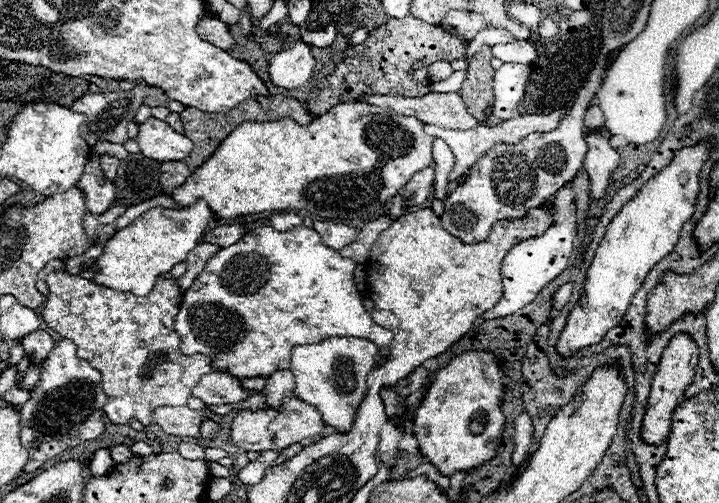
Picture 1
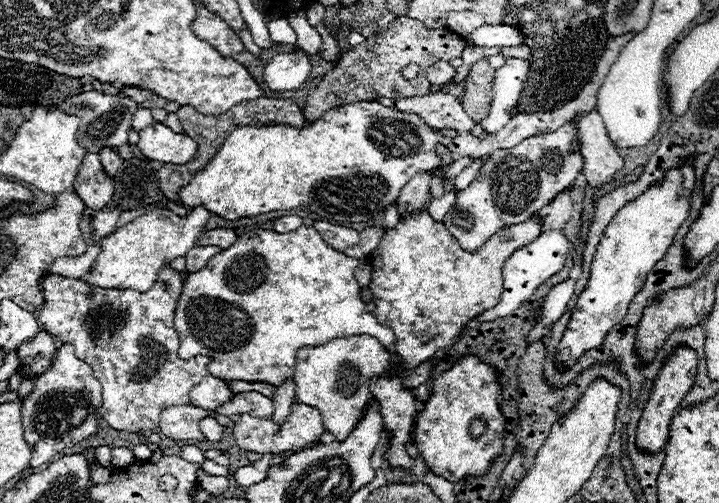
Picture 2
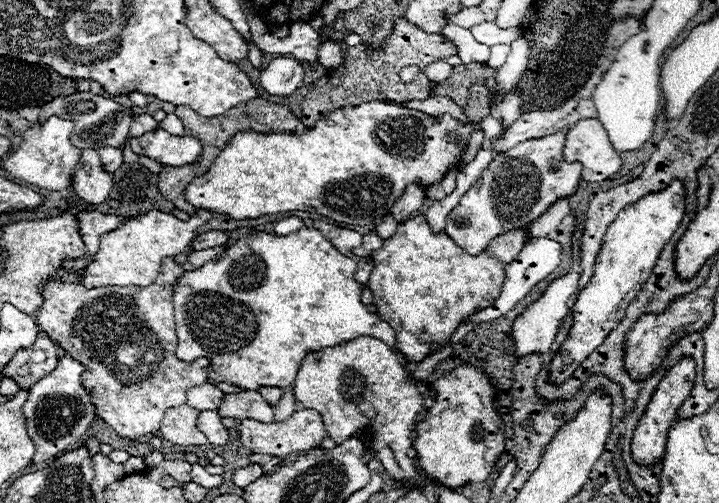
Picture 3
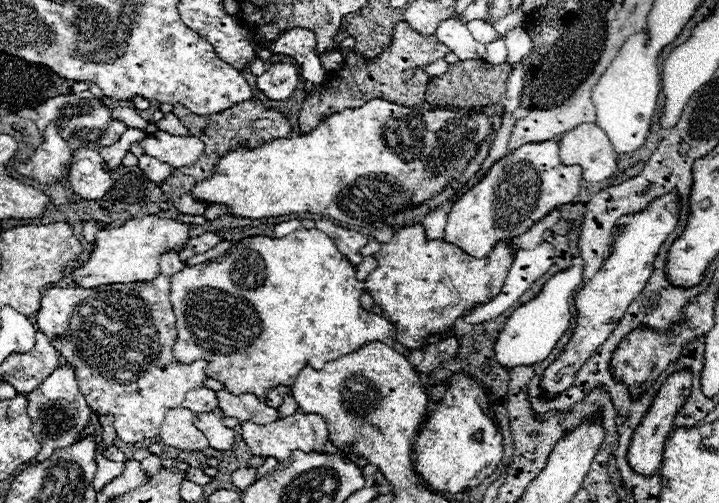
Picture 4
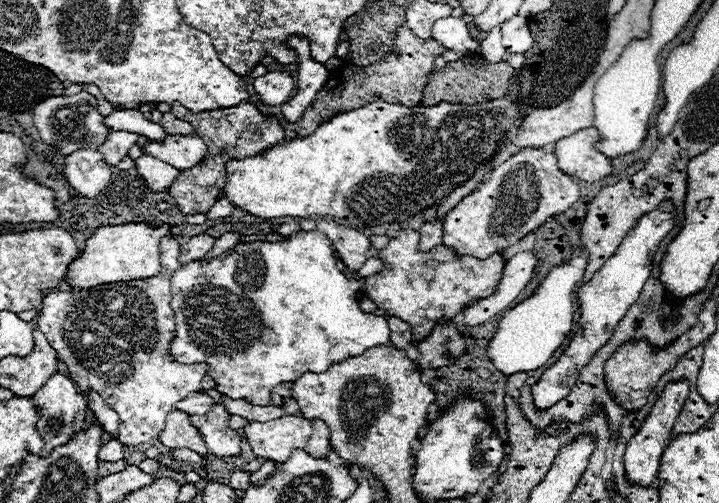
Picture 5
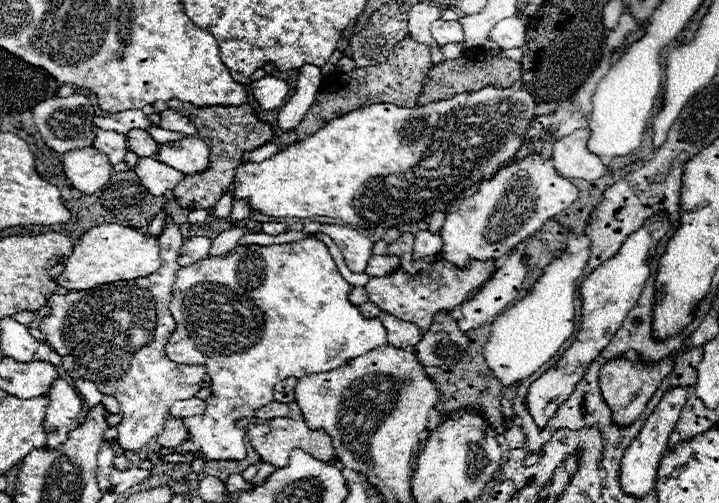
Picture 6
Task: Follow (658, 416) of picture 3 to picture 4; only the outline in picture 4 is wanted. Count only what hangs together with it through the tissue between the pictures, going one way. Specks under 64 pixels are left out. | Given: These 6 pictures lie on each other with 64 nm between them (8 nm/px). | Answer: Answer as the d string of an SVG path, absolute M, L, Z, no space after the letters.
M682 370L682 372L674 372L668 376L668 380L660 386L648 414L644 416L642 424L636 428L632 442L628 446L628 464L632 466L634 472L642 474L642 476L650 476L656 474L660 464L662 464L662 454L664 454L664 444L674 428L674 418L678 414L678 410L682 408L682 404L686 402L688 394L692 388L692 374L690 370Z

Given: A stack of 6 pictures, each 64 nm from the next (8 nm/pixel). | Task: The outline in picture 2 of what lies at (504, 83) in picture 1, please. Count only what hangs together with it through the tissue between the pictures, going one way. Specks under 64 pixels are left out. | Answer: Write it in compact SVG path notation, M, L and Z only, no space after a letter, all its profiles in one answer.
M508 58L494 74L492 86L492 108L490 114L480 122L486 132L498 132L510 120L508 110L518 104L524 80L528 76L528 60Z

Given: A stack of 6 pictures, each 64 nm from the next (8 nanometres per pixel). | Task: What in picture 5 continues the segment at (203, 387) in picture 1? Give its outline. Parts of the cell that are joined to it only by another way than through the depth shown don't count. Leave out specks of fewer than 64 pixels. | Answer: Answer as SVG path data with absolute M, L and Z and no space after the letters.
M198 392L198 394L188 394L182 402L176 402L176 406L174 406L174 410L182 410L182 412L186 412L186 414L190 414L190 416L202 416L202 414L206 414L208 412L208 408L214 404L214 400L210 398L210 396L206 396L206 394L202 394L202 392Z

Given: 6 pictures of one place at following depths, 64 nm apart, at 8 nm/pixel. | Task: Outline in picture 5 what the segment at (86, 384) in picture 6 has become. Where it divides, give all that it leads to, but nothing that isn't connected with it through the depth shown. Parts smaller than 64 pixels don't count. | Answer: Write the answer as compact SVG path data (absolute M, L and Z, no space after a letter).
M88 390L88 408L96 414L96 418L98 418L98 422L104 426L104 430L108 432L108 434L112 434L112 438L116 438L116 428L119 425L119 417L118 414L110 408L107 404L104 404L104 400L102 400L102 396L98 394L98 392L94 392L94 390Z

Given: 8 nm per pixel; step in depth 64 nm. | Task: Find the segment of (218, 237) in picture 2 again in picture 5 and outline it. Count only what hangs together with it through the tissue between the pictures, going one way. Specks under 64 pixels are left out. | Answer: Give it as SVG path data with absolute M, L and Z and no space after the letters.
M206 234L192 236L188 242L186 240L182 242L178 260L180 260L180 264L188 264L188 262L194 262L194 260L200 260L210 252L212 246L214 246L214 238L212 236L206 236Z

